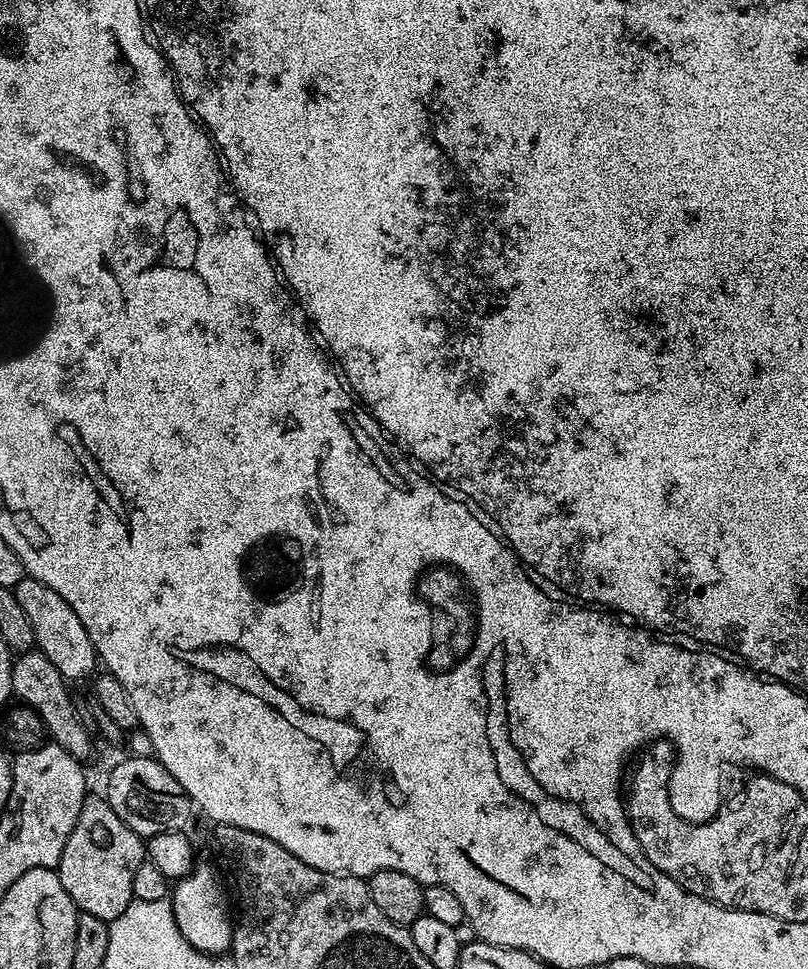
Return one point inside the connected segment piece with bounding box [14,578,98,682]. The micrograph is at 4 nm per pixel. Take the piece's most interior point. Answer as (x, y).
(59, 634)

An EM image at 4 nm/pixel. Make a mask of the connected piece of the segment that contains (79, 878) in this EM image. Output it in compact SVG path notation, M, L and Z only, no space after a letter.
M89 795L82 806L82 814L78 814L78 822L66 838L66 846L62 850L62 858L58 865L60 881L66 886L66 894L76 903L77 909L86 914L94 914L94 918L102 918L109 922L117 920L133 902L134 870L146 859L146 844L138 833L126 826L118 814L111 809L103 795Z

